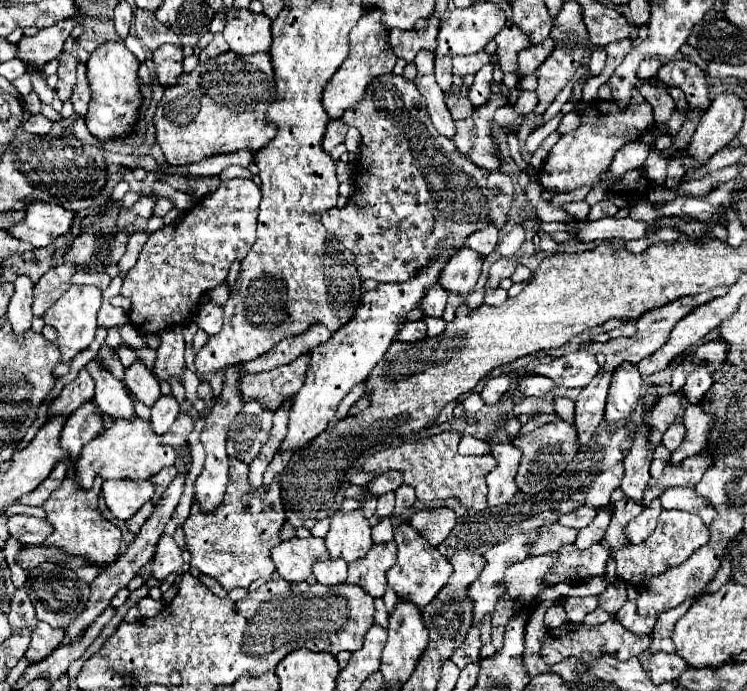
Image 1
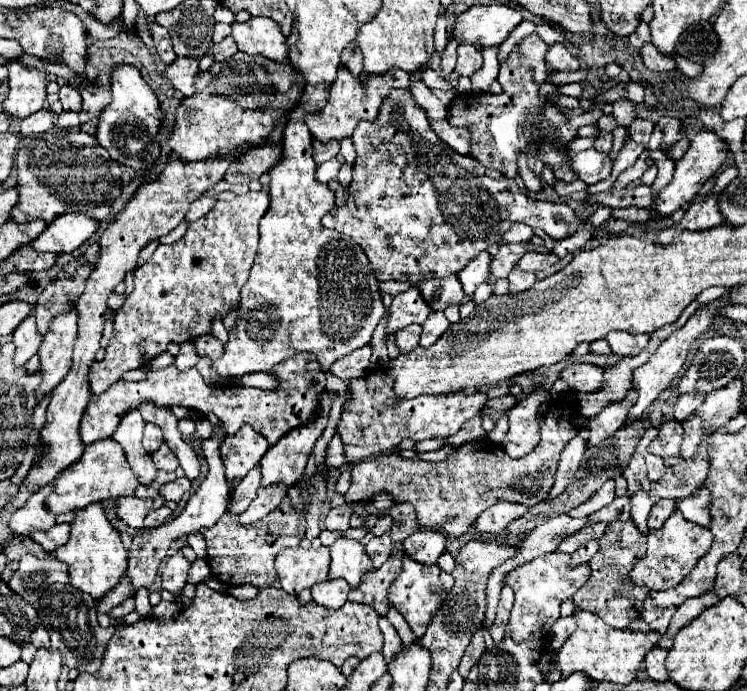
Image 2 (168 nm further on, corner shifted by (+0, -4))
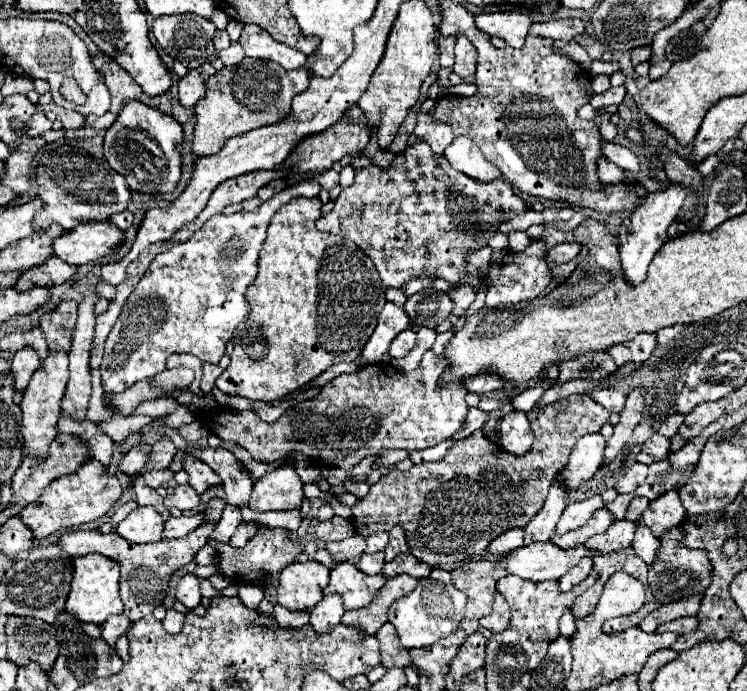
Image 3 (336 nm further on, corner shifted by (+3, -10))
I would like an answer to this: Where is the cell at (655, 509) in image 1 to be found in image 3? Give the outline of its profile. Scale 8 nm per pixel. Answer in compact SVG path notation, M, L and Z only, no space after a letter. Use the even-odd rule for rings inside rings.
M668 491L662 497L648 503L648 509L642 515L644 525L656 535L662 537L668 533L670 527L682 525L686 519L684 505L680 503L680 497L676 491Z

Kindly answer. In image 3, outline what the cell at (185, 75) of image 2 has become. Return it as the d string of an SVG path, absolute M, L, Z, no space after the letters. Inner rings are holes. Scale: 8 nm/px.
M204 63L202 67L188 71L188 75L180 79L180 83L178 83L180 103L182 103L186 109L192 109L192 107L204 97L206 81L208 81L212 75L216 75L216 69L214 69L210 63Z

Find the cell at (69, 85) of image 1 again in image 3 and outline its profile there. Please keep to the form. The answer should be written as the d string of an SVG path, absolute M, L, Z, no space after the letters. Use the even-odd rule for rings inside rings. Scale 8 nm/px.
M54 102L47 105L37 104L37 110L44 113L54 111L56 115L58 115L58 119L62 121L64 129L82 129L84 123L86 123L86 119L84 119L80 113L68 111L68 109L64 109L64 107L60 107L60 105L56 105Z

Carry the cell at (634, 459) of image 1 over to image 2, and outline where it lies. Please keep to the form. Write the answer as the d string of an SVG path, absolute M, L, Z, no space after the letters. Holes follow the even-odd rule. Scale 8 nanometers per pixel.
M639 491L639 493L633 493L631 497L631 519L637 523L637 527L647 533L647 517L651 513L651 499L649 499L649 493L647 491Z

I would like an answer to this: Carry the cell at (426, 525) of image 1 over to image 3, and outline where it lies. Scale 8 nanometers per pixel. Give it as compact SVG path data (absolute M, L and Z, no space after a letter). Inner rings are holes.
M400 555L392 563L386 563L384 571L382 571L384 579L392 579L392 577L396 577L400 573L406 573L406 575L416 577L416 579L424 579L424 577L430 577L430 567L420 563L412 555Z

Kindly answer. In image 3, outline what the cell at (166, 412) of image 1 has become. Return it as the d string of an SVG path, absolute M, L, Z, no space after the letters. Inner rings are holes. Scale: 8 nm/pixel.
M142 443L138 447L134 447L130 453L126 453L122 457L122 461L118 463L118 471L124 473L124 475L136 475L138 471L144 469L146 461L148 461L148 455L150 455L150 445L148 443Z

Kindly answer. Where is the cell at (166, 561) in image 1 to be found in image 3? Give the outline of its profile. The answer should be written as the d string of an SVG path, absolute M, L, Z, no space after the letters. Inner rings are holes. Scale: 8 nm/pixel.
M184 575L180 579L180 583L178 583L176 597L188 609L196 609L200 605L200 601L202 601L202 595L200 595L200 579L194 577L194 575Z

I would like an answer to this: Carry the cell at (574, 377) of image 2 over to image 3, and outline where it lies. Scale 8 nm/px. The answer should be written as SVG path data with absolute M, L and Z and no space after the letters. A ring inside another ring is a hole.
M598 389L598 391L592 391L590 397L596 399L600 405L604 405L612 413L620 413L624 409L624 401L626 401L626 395L616 389Z

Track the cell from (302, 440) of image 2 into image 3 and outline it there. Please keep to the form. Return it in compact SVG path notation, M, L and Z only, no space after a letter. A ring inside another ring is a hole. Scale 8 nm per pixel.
M284 465L276 471L268 471L254 483L250 509L254 511L288 511L300 509L304 501L302 481L294 469L294 465Z

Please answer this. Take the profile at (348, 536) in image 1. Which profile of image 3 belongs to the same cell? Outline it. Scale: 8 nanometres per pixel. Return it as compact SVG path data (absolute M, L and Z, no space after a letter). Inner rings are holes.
M340 563L330 571L330 583L324 589L324 595L338 593L344 601L344 609L366 607L384 585L382 575L364 575L352 563Z

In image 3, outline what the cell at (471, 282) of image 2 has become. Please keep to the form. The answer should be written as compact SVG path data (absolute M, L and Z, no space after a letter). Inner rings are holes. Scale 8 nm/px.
M458 287L458 289L452 289L450 293L450 299L454 301L454 307L452 307L452 315L456 315L456 317L460 317L468 307L470 307L470 303L476 299L476 293L472 291L472 287Z

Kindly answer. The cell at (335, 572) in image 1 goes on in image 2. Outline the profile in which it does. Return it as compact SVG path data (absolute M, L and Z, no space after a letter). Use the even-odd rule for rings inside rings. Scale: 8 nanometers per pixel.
M327 579L311 587L313 601L327 609L339 609L347 601L347 591L349 585L343 579Z

